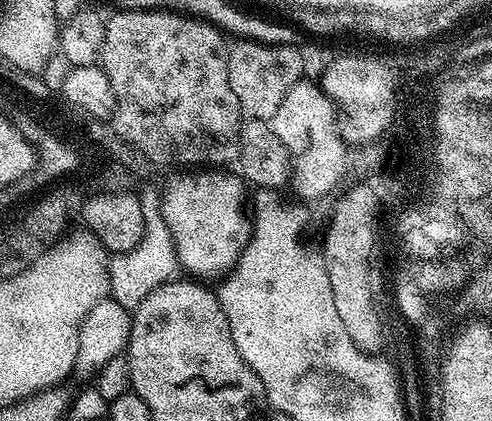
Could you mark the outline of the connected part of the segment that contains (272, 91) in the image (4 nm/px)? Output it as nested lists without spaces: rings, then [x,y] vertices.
[[[238,39],[234,44],[237,45],[228,49],[227,78],[231,78],[231,90],[239,102],[242,117],[272,121],[275,110],[283,106],[283,98],[306,75],[302,49],[291,44],[261,44],[258,40]]]

